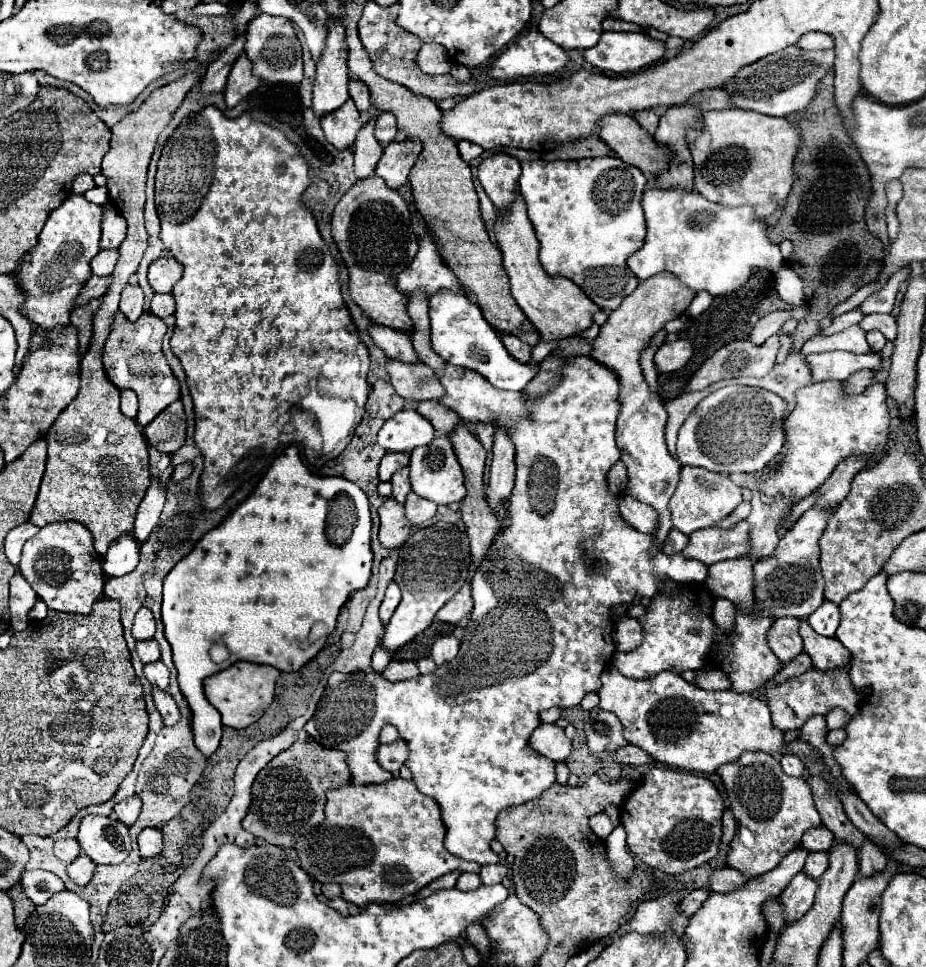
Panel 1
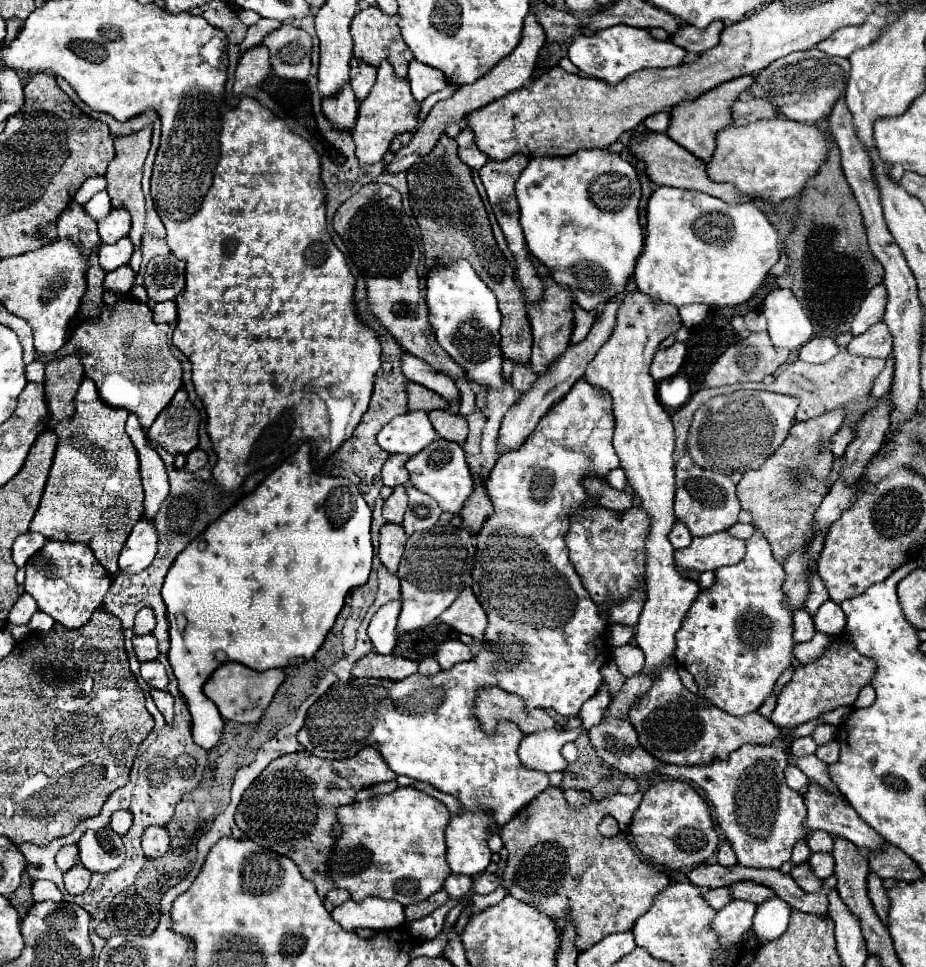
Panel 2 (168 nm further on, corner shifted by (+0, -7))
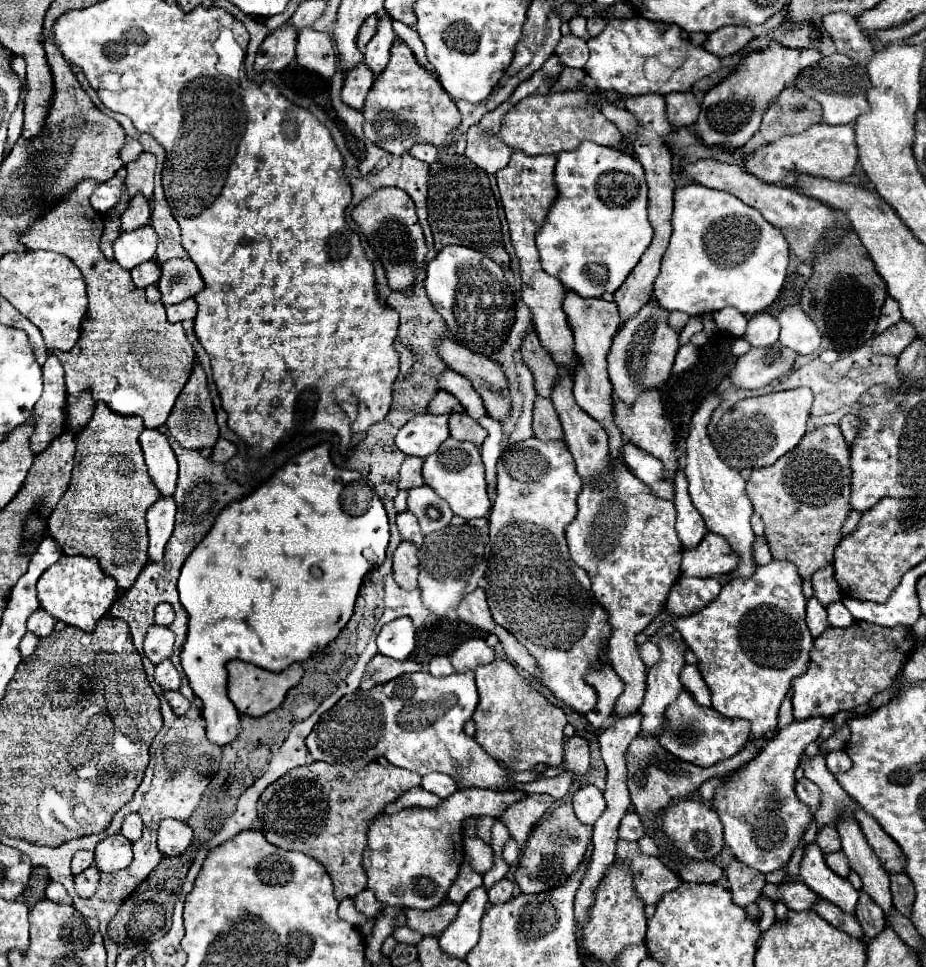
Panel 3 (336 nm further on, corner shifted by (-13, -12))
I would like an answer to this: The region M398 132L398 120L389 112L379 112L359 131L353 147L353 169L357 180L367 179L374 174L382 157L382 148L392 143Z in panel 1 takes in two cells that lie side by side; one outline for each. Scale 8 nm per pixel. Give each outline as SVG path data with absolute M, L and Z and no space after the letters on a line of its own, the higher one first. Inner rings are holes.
M379 112L374 118L374 134L383 147L392 143L398 132L398 120L389 112Z
M374 118L359 131L353 147L354 164L353 169L357 180L367 179L374 174L375 167L382 157L383 146L379 144L374 134Z

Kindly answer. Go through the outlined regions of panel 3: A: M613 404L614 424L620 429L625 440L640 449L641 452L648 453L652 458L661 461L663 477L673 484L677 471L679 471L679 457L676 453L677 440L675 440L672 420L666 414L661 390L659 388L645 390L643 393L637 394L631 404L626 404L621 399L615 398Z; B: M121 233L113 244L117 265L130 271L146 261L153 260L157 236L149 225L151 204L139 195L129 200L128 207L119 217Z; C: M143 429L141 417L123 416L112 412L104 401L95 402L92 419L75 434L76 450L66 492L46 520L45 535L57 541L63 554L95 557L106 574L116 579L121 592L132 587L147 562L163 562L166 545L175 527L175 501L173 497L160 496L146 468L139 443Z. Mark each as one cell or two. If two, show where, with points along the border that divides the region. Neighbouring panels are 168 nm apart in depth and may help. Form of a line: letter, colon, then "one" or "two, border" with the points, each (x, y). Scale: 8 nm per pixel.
A: one
B: two, border (148, 224), (131, 231), (121, 232)
C: two, border (161, 496), (145, 513), (148, 561)

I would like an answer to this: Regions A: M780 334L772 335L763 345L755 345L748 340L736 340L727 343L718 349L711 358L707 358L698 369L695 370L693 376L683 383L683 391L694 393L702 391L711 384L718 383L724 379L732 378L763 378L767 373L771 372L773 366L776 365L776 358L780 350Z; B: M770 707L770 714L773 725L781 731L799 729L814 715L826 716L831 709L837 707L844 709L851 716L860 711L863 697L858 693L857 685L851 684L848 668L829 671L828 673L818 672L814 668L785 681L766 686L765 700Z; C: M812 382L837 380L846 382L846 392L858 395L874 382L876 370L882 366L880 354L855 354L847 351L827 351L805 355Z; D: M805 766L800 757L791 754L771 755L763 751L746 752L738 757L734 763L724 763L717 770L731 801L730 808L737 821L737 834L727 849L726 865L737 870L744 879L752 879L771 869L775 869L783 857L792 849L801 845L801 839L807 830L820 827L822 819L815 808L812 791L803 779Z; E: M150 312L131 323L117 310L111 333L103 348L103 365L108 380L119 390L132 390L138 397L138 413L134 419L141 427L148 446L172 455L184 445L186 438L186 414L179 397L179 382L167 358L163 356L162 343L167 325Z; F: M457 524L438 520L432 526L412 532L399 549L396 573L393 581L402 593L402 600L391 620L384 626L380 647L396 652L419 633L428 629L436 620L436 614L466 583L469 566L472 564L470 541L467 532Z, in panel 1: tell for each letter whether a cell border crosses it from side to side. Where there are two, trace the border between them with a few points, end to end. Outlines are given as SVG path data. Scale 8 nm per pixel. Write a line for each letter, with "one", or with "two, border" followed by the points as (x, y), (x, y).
A: one
B: one
C: two, border (875, 371), (869, 368), (861, 368), (855, 371), (846, 381)
D: two, border (780, 755), (779, 764), (782, 770), (790, 776), (799, 776), (801, 778)
E: two, border (179, 400), (171, 402), (144, 427)
F: one

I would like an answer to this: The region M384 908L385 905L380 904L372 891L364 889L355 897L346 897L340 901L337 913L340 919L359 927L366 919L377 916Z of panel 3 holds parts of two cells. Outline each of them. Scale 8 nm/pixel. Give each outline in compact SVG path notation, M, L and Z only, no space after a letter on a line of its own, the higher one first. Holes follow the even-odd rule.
M364 889L364 891L357 893L353 899L357 911L360 911L360 913L363 913L368 918L377 916L385 908L385 905L380 904L380 901L376 899L374 893L369 889Z
M346 897L346 899L339 902L337 913L340 919L356 927L359 927L368 919L363 913L357 911L356 905L354 905L354 899L351 897Z

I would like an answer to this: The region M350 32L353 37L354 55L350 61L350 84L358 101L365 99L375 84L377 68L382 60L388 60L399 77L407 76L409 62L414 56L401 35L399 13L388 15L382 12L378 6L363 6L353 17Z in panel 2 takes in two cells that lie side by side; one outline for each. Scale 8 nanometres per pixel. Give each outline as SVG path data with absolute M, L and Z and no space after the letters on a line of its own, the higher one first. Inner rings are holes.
M363 6L355 14L350 25L353 37L353 55L355 59L371 64L376 69L382 60L388 60L395 69L395 74L404 78L407 76L409 62L414 57L400 32L400 16L388 15L376 7Z
M359 59L350 61L350 84L358 101L363 100L369 94L371 87L376 81L377 69L371 64L364 63Z

